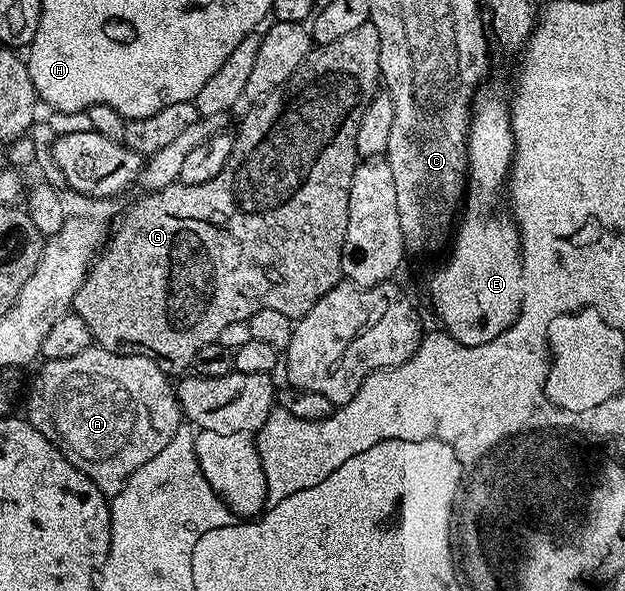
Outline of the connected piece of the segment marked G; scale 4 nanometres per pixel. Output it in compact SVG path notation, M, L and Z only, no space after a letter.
M368 21L355 28L355 32L347 32L347 36L342 36L340 40L310 50L303 64L284 86L250 105L253 107L242 116L241 127L235 130L231 156L227 156L227 164L223 164L223 172L219 172L215 180L207 180L207 184L186 186L178 180L167 188L146 193L142 202L135 203L126 214L124 211L120 215L116 223L117 231L115 226L99 257L89 267L89 275L83 280L79 292L75 292L71 307L72 313L83 316L83 324L87 324L96 345L104 350L114 350L116 354L142 354L148 358L156 358L161 370L177 376L192 367L199 348L207 348L207 344L217 341L219 332L223 332L227 324L248 322L251 316L255 316L255 312L263 312L263 308L275 308L275 312L283 312L283 316L299 319L311 312L319 299L327 296L327 292L331 292L331 288L335 288L342 281L341 257L343 240L347 236L351 176L355 176L359 161L355 136L359 136L359 120L363 120L367 104L371 104L383 82L381 60L375 60L375 56L371 54L371 44L375 44L375 36L379 36L379 32Z

